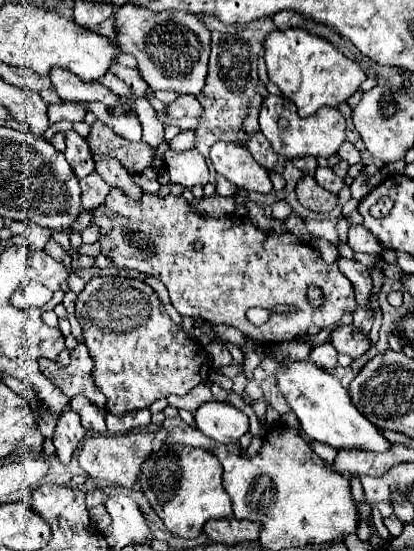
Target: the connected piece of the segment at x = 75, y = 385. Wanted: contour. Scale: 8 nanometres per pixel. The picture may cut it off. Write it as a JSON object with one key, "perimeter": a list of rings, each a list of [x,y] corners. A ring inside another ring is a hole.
{"perimeter":[[[79,343],[75,349],[71,349],[69,355],[71,361],[67,367],[61,367],[57,361],[51,359],[39,359],[41,373],[45,373],[45,377],[53,381],[69,399],[77,395],[85,395],[97,407],[105,407],[105,395],[95,387],[91,379],[93,363],[87,347]]]}

